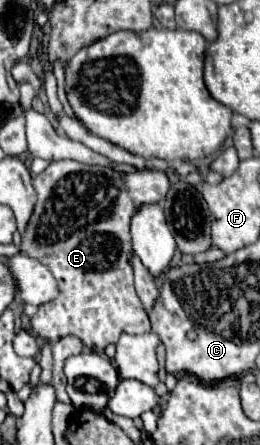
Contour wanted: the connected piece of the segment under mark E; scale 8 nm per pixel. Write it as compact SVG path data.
M75 160L51 162L39 176L33 178L33 188L37 192L37 204L31 220L21 238L19 250L39 262L43 262L55 276L59 284L59 296L47 304L41 304L37 314L31 318L31 334L53 344L63 336L77 336L87 348L103 354L107 344L117 344L123 332L145 334L151 330L149 316L143 310L135 286L131 268L131 216L143 204L157 204L169 190L169 178L165 172L157 170L135 170L119 172L107 166L89 166Z

